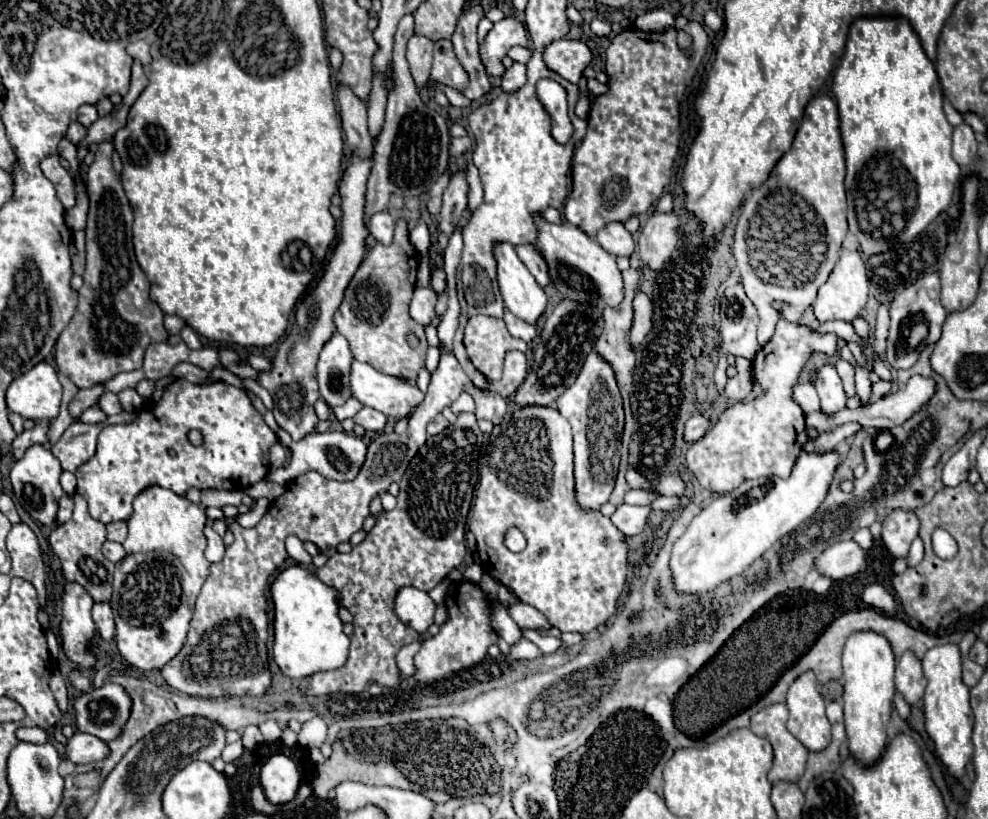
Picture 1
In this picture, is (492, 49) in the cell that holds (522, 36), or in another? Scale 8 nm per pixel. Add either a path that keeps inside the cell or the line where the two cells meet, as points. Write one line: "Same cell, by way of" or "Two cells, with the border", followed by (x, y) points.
Same cell, by way of (495, 45)

